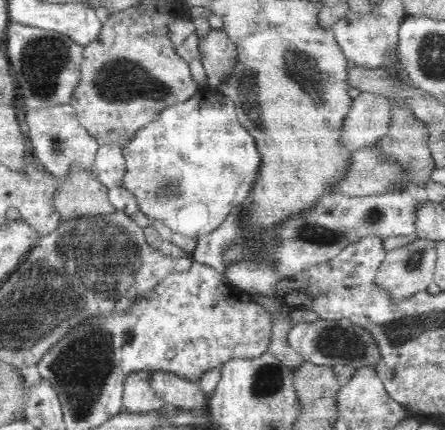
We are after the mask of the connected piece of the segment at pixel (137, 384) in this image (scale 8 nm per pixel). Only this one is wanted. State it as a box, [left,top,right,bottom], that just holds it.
[122,369,166,414]

